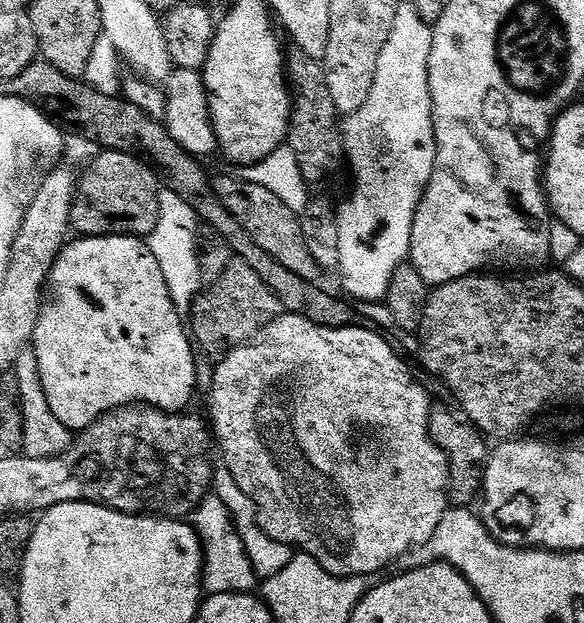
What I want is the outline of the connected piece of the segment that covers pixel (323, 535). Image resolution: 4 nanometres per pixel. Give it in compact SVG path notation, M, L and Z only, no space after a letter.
M280 314L272 323L267 325L250 344L243 344L240 348L233 348L230 352L222 357L223 360L215 368L215 373L211 376L211 420L209 416L209 424L213 429L213 440L219 443L219 452L223 455L221 460L222 467L227 469L227 475L233 478L233 482L237 482L237 486L241 486L241 490L245 490L245 494L249 494L249 498L255 504L255 515L258 519L261 530L265 530L265 534L269 534L269 538L273 538L277 542L285 542L294 546L300 552L307 552L312 558L320 564L329 574L334 576L362 576L371 578L374 572L379 572L382 568L387 568L391 563L402 561L404 556L411 555L417 548L422 548L424 544L429 542L429 538L433 538L433 534L437 530L437 526L441 526L441 518L449 510L449 472L445 467L445 457L439 448L431 441L429 434L429 414L433 407L433 400L427 397L427 392L407 373L405 365L399 361L397 353L391 349L391 344L383 336L378 336L375 332L370 332L364 326L352 326L350 328L322 328L313 322L309 322L300 316L292 316L290 314Z

